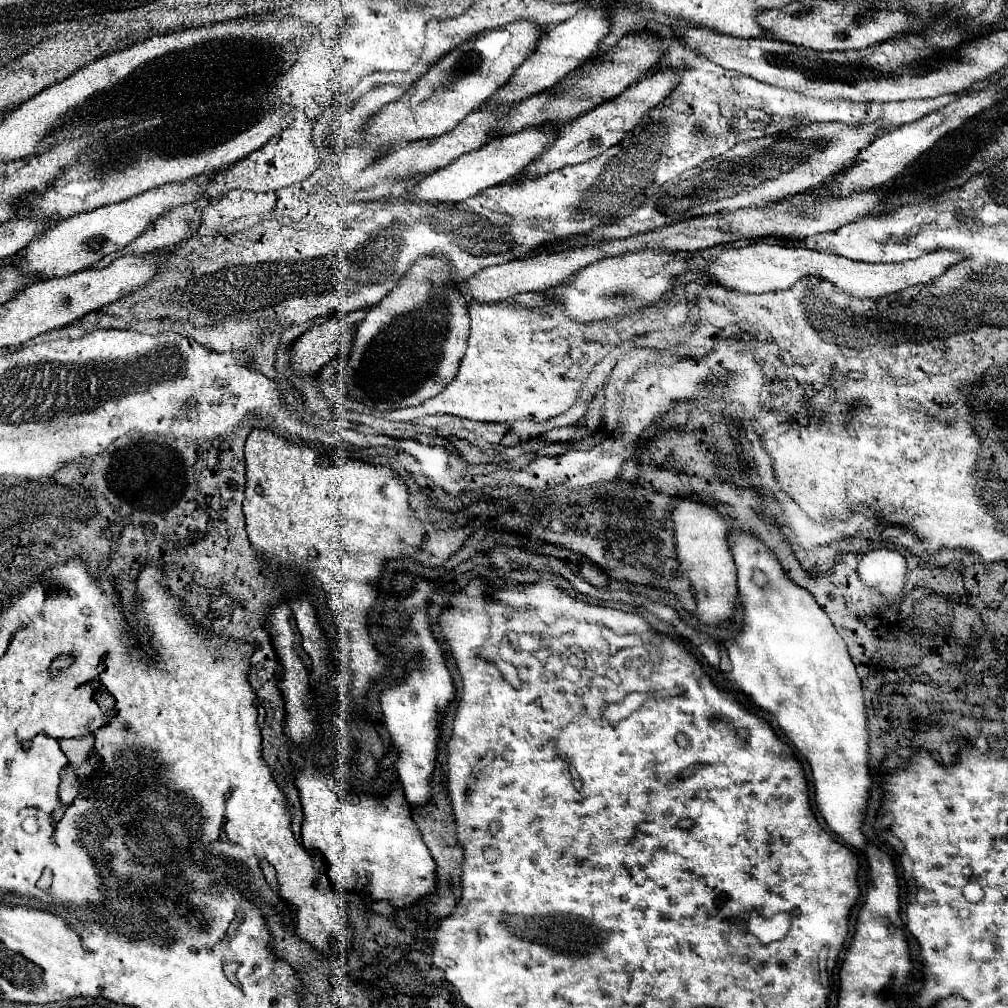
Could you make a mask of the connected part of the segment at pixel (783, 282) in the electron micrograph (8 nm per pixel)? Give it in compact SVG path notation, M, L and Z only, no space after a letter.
M753 242L745 248L723 248L721 256L709 266L707 274L723 284L725 288L739 290L739 292L777 292L777 290L789 290L793 284L805 276L815 276L831 282L841 292L857 298L857 300L879 300L887 296L895 296L901 290L917 284L933 284L947 268L967 258L965 250L933 250L923 254L917 260L901 262L901 264L865 264L865 262L853 262L843 256L823 254L807 248L797 246L771 246L763 242Z

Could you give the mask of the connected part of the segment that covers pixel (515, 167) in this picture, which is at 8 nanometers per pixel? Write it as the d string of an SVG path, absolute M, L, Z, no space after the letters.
M549 124L549 126L541 126L541 128L529 128L529 130L523 130L519 134L493 138L485 146L481 146L479 150L467 152L459 160L455 160L453 164L425 176L421 182L415 184L415 192L409 200L415 204L419 204L419 202L427 202L427 204L465 202L467 198L479 194L481 190L485 190L489 186L503 184L503 182L511 180L513 176L521 174L523 168L529 162L533 162L547 148L547 144L551 144L557 138L555 132L557 132L557 128L553 128L553 124Z

